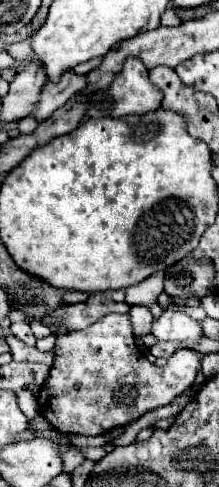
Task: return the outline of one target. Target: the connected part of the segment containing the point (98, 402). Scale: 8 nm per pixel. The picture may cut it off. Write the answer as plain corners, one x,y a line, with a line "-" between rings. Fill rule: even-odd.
111,313
83,331
57,337
55,363
37,399
43,417
57,431
67,435
105,435
115,427
129,425
147,411
169,405
191,389
201,369
201,355
193,349
179,349
165,367
157,367
135,345
129,323
129,315

